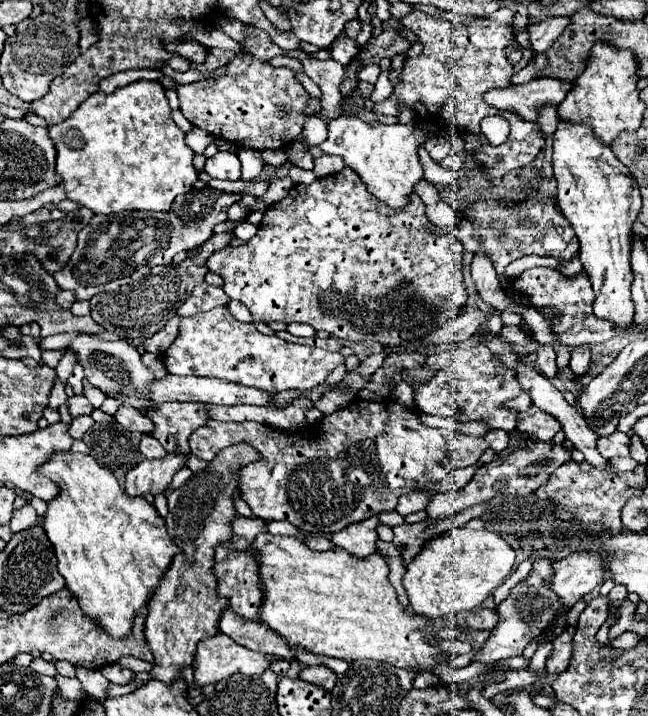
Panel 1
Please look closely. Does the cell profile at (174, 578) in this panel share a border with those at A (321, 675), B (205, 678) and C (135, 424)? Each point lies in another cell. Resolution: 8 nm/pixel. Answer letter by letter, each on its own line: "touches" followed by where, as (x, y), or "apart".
A: apart
B: touches (198, 644)
C: apart

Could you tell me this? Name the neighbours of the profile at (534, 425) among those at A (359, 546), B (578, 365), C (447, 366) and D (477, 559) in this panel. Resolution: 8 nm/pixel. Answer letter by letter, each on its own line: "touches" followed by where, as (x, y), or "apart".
A: apart
B: apart
C: touches (517, 422)
D: apart

